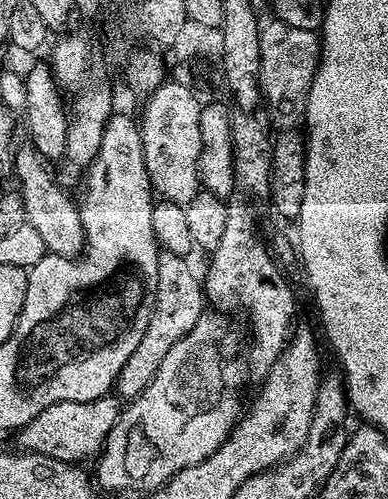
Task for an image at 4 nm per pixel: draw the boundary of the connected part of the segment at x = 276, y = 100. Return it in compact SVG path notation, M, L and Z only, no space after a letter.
M272 20L260 29L261 60L259 61L259 86L264 103L272 112L272 121L289 128L306 111L308 90L319 66L322 54L320 35L313 30L290 27L284 22Z

